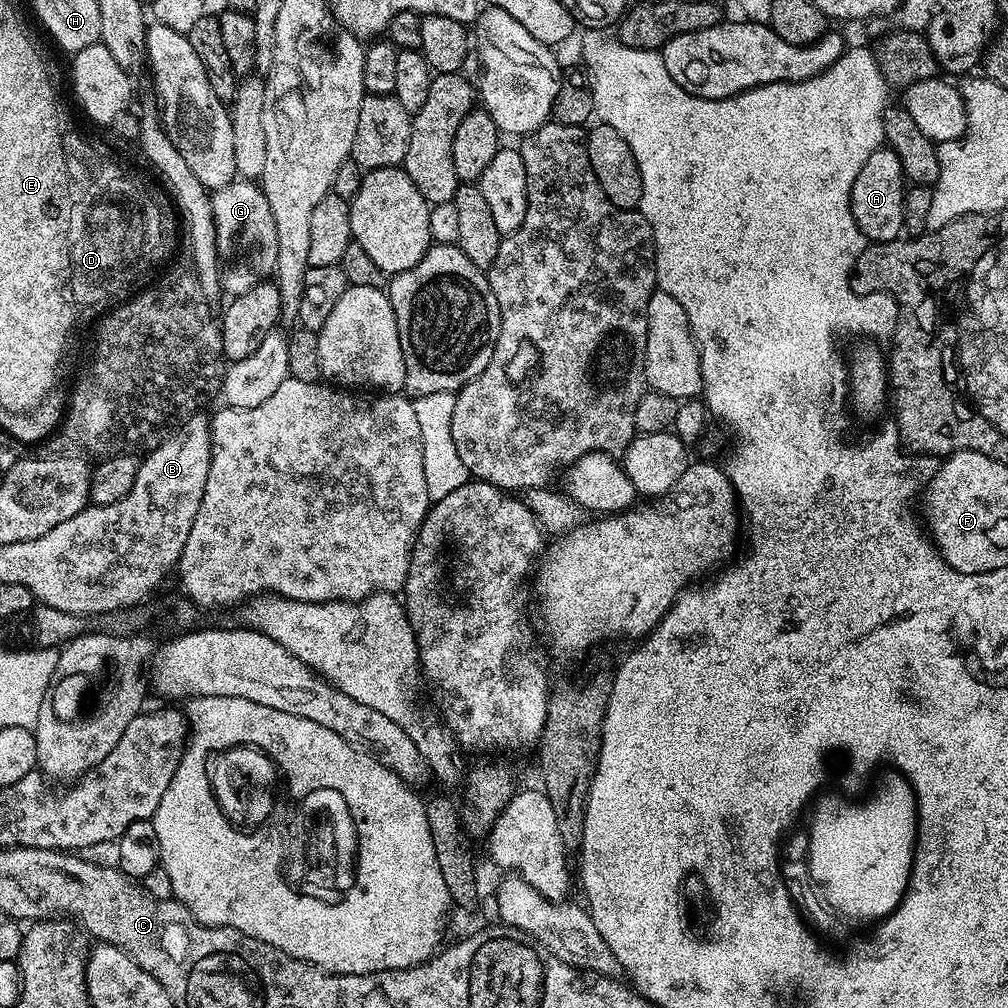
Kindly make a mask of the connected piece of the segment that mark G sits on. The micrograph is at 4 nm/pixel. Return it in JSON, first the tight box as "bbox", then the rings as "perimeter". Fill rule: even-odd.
{"bbox":[211,178,278,297],"perimeter":[[[237,178],[231,184],[221,184],[211,193],[212,209],[214,210],[214,226],[216,227],[216,249],[218,254],[223,258],[220,270],[220,287],[229,297],[238,294],[246,294],[246,290],[250,290],[254,286],[265,283],[275,273],[276,263],[278,262],[278,226],[274,226],[274,214],[270,214],[270,202],[266,202],[266,194],[259,183],[253,182],[248,178]],[[228,236],[236,236],[236,241],[228,248]]]}

